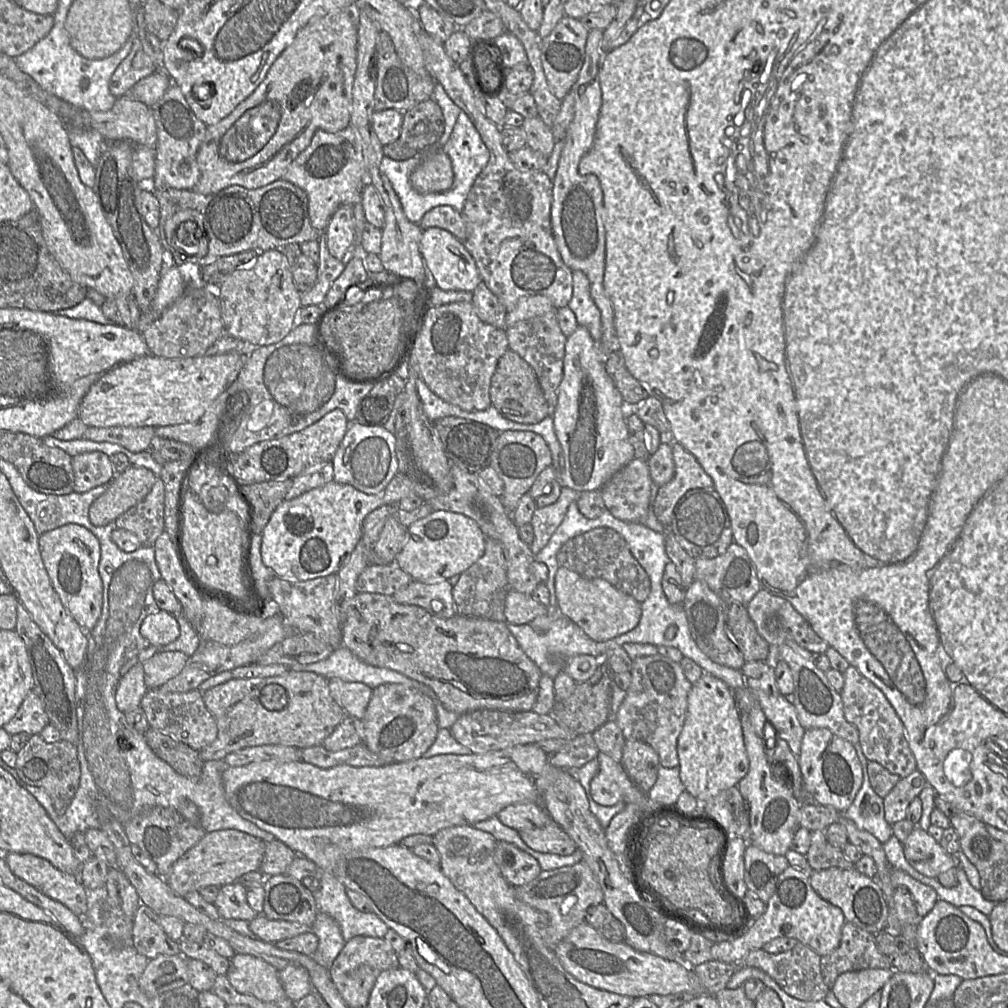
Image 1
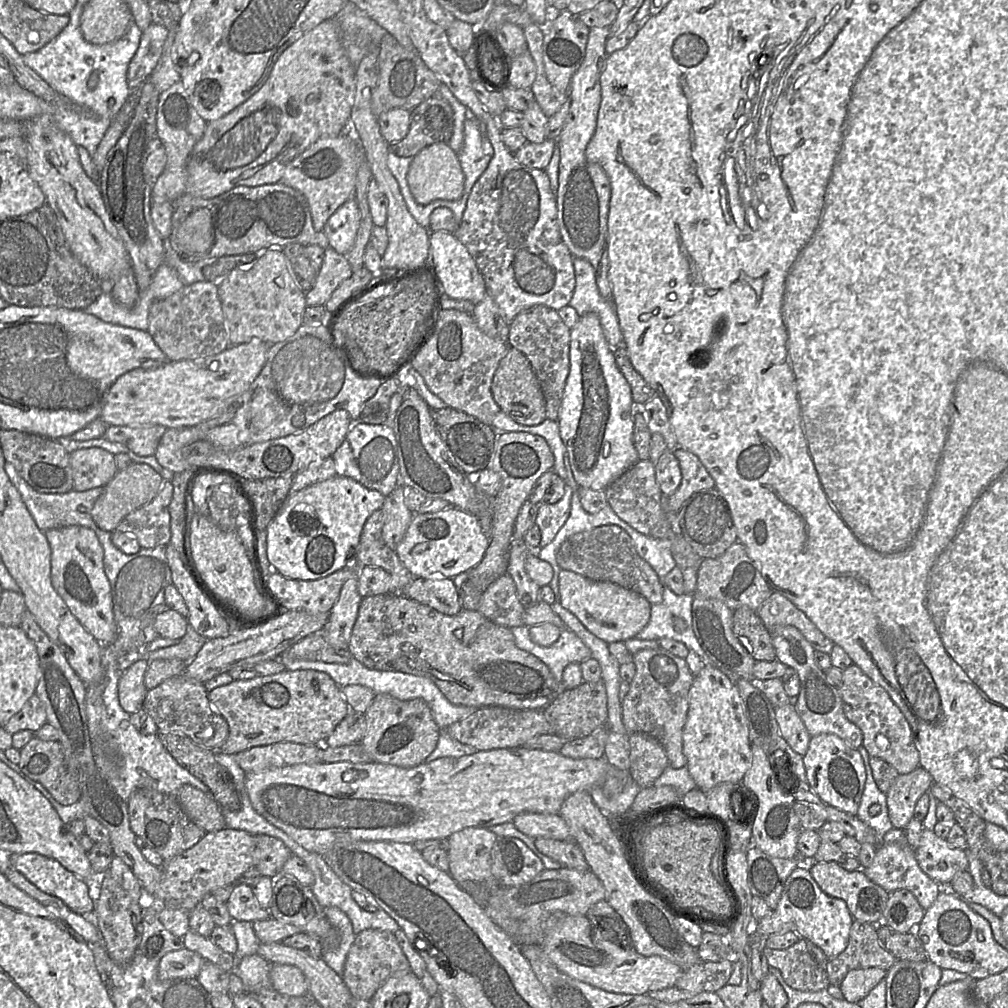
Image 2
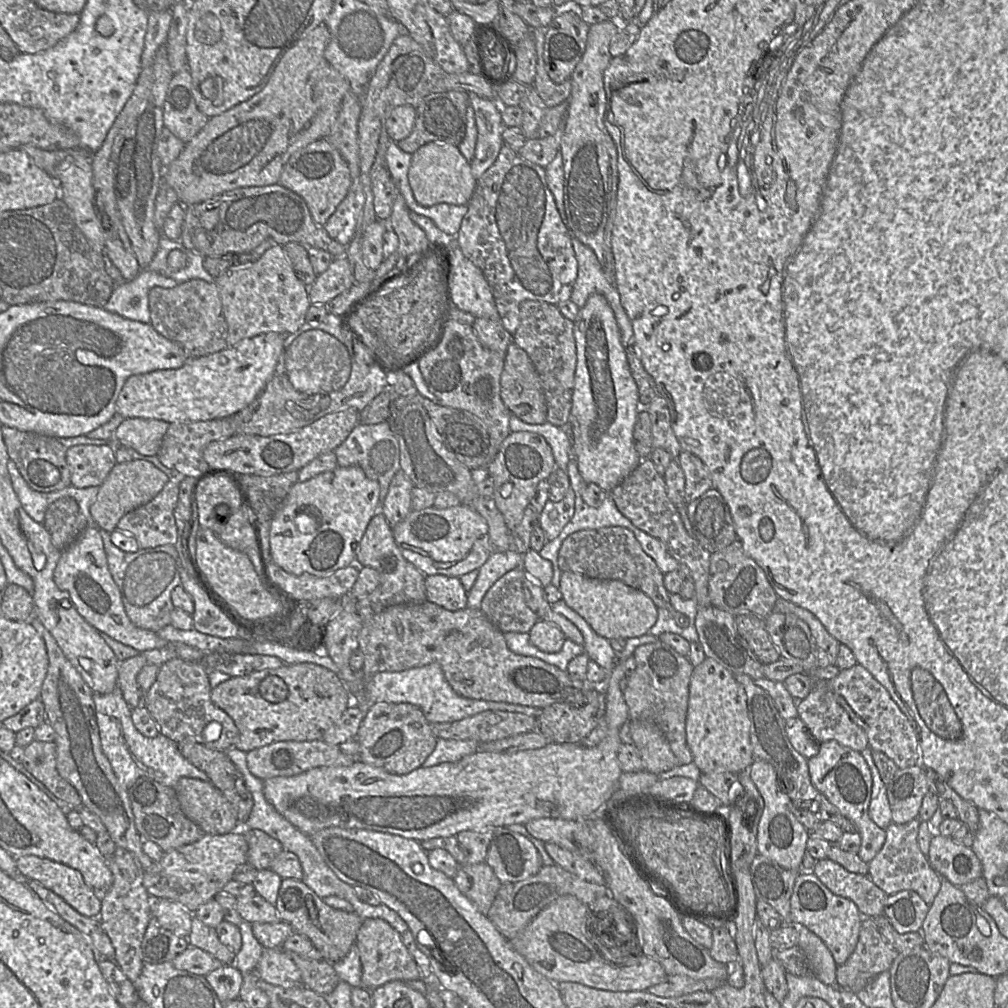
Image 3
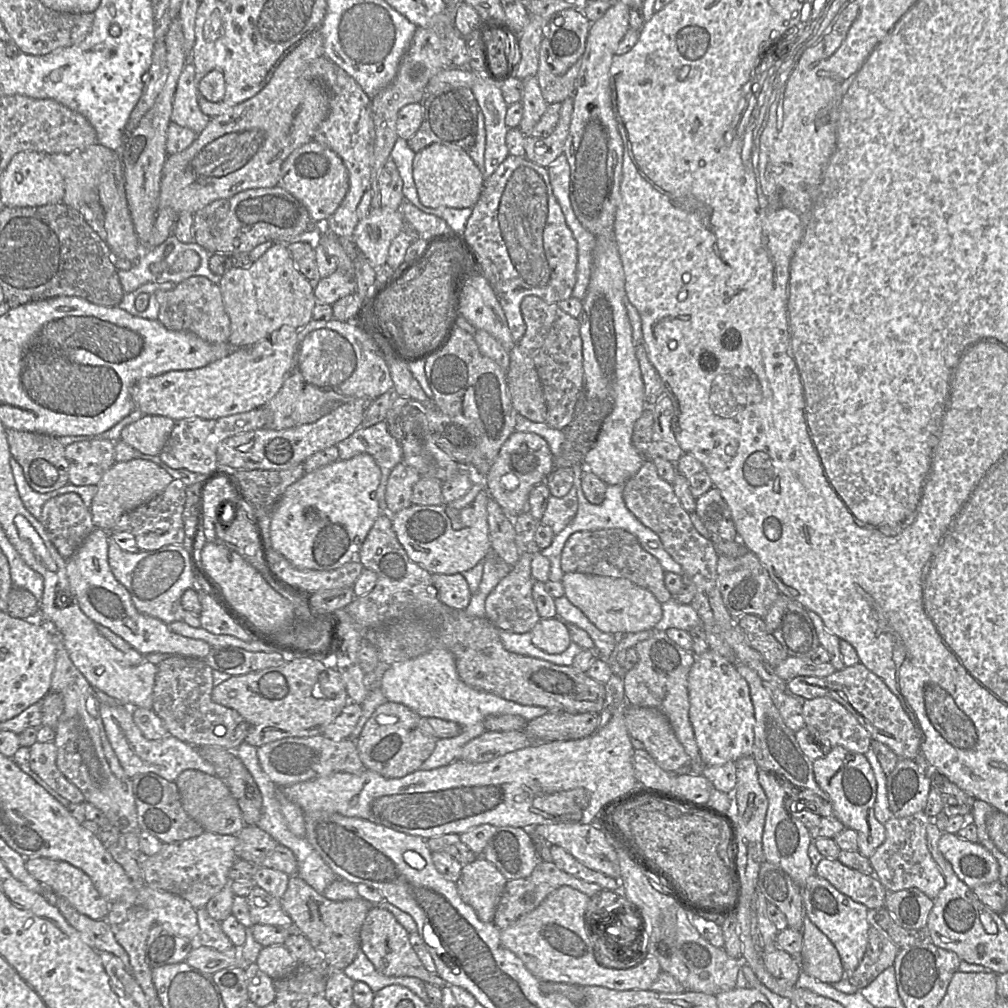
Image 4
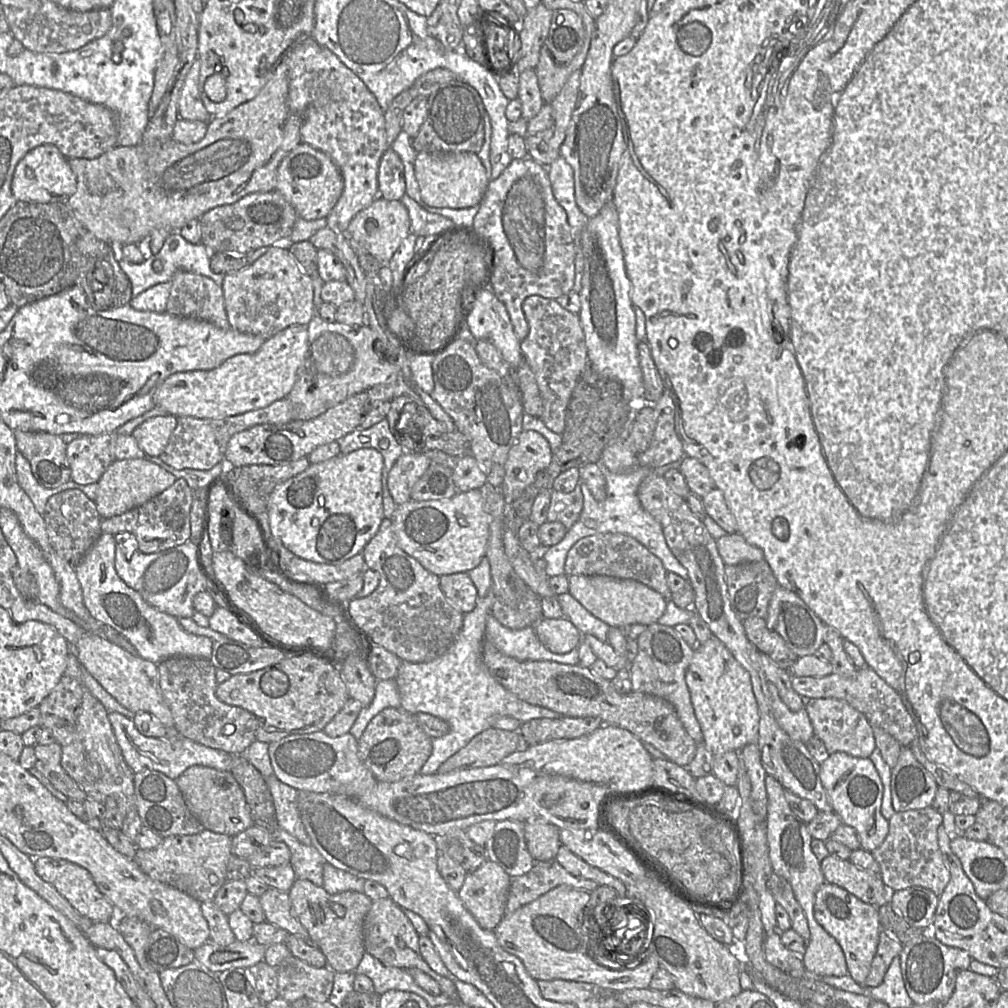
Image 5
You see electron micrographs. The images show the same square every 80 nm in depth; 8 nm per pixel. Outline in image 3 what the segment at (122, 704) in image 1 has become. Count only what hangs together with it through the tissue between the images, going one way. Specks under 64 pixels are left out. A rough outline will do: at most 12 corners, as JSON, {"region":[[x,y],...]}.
{"region":[[141,654],[119,664],[117,687],[131,709],[143,703]]}

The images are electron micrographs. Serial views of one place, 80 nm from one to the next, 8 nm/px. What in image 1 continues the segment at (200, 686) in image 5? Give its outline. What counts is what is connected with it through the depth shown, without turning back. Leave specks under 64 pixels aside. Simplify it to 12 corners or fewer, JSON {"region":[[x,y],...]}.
{"region":[[149,689],[150,728],[200,751],[217,737],[198,689]]}

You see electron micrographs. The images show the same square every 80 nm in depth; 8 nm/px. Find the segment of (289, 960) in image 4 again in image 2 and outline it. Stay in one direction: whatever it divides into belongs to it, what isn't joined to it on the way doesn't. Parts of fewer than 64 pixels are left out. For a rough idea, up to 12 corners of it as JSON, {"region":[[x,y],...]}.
{"region":[[272,964],[271,987],[283,995],[308,994],[302,971]]}

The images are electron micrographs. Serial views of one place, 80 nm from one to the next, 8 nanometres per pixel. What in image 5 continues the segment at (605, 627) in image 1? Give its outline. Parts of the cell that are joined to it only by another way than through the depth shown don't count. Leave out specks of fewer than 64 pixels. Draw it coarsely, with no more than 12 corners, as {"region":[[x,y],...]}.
{"region":[[568,576],[570,593],[610,627],[649,626],[667,600],[645,584]]}

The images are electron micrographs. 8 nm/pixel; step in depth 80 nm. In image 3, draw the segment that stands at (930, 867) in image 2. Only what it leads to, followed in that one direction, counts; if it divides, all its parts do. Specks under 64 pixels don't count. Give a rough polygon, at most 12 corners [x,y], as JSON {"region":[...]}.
{"region":[[937,832],[927,859],[958,887],[983,874],[970,847]]}

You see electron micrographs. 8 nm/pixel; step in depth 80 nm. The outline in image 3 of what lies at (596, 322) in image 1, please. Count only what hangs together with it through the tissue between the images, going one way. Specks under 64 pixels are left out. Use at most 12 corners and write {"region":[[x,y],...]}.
{"region":[[571,239],[578,273],[570,299],[582,308],[603,295],[614,312],[624,346],[633,327],[616,284],[606,278],[594,251]]}

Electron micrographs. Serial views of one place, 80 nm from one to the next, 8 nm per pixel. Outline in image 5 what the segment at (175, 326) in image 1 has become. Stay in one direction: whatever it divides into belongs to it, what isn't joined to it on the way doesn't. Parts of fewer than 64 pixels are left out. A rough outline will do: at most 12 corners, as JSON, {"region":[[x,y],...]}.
{"region":[[177,270],[165,312],[229,330],[223,289]]}

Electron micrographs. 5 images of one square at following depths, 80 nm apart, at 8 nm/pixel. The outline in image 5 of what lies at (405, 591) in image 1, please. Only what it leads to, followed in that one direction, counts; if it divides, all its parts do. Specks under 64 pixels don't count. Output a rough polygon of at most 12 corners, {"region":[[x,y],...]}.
{"region":[[467,572],[439,576],[447,600],[463,614],[478,591]]}

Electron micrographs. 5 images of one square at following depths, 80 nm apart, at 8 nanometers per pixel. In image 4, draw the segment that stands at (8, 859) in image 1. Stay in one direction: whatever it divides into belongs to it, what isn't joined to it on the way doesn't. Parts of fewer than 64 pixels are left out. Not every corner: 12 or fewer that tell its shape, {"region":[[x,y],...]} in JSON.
{"region":[[30,857],[25,866],[81,914],[105,919],[111,903],[65,861]]}

